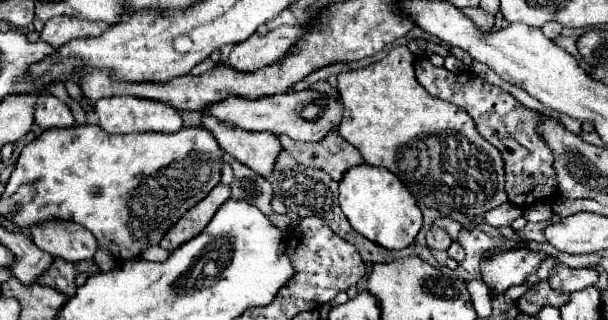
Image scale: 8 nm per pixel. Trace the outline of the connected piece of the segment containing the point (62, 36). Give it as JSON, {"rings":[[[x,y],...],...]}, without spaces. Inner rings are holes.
{"rings":[[[57,16],[55,20],[47,20],[43,32],[41,32],[41,40],[51,44],[51,48],[59,48],[61,44],[73,40],[73,38],[93,38],[93,36],[101,36],[107,28],[111,28],[113,24],[107,24],[103,20],[99,22],[85,22],[85,20],[73,20],[69,16]]]}

